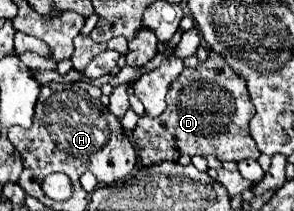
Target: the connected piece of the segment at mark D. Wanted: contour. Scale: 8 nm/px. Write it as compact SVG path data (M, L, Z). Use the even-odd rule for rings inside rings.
M209 53L205 61L199 61L193 69L183 69L183 73L173 81L167 93L167 109L159 117L139 117L133 131L135 145L139 149L139 159L143 165L153 165L161 161L177 161L181 153L187 155L217 155L219 161L241 161L257 159L259 149L249 133L249 121L255 107L249 99L245 79L233 73L231 65L217 53Z

